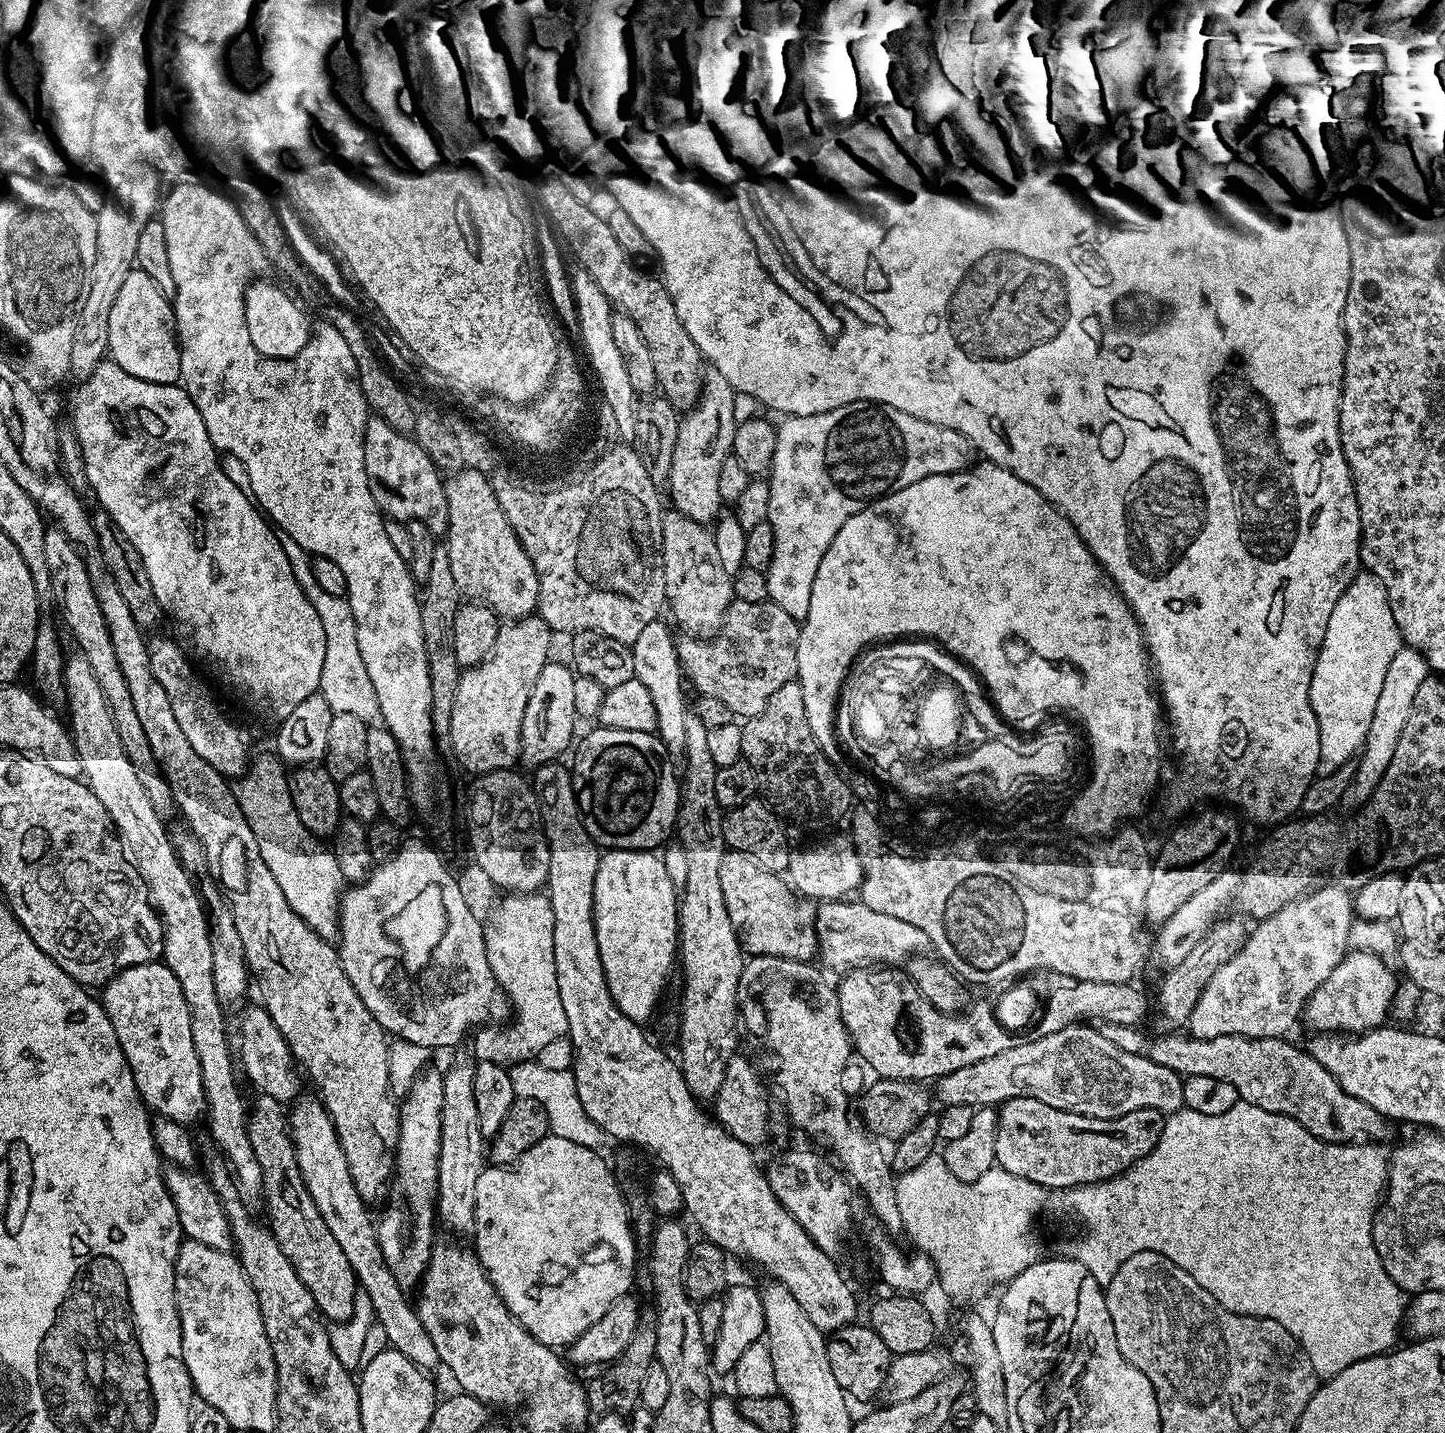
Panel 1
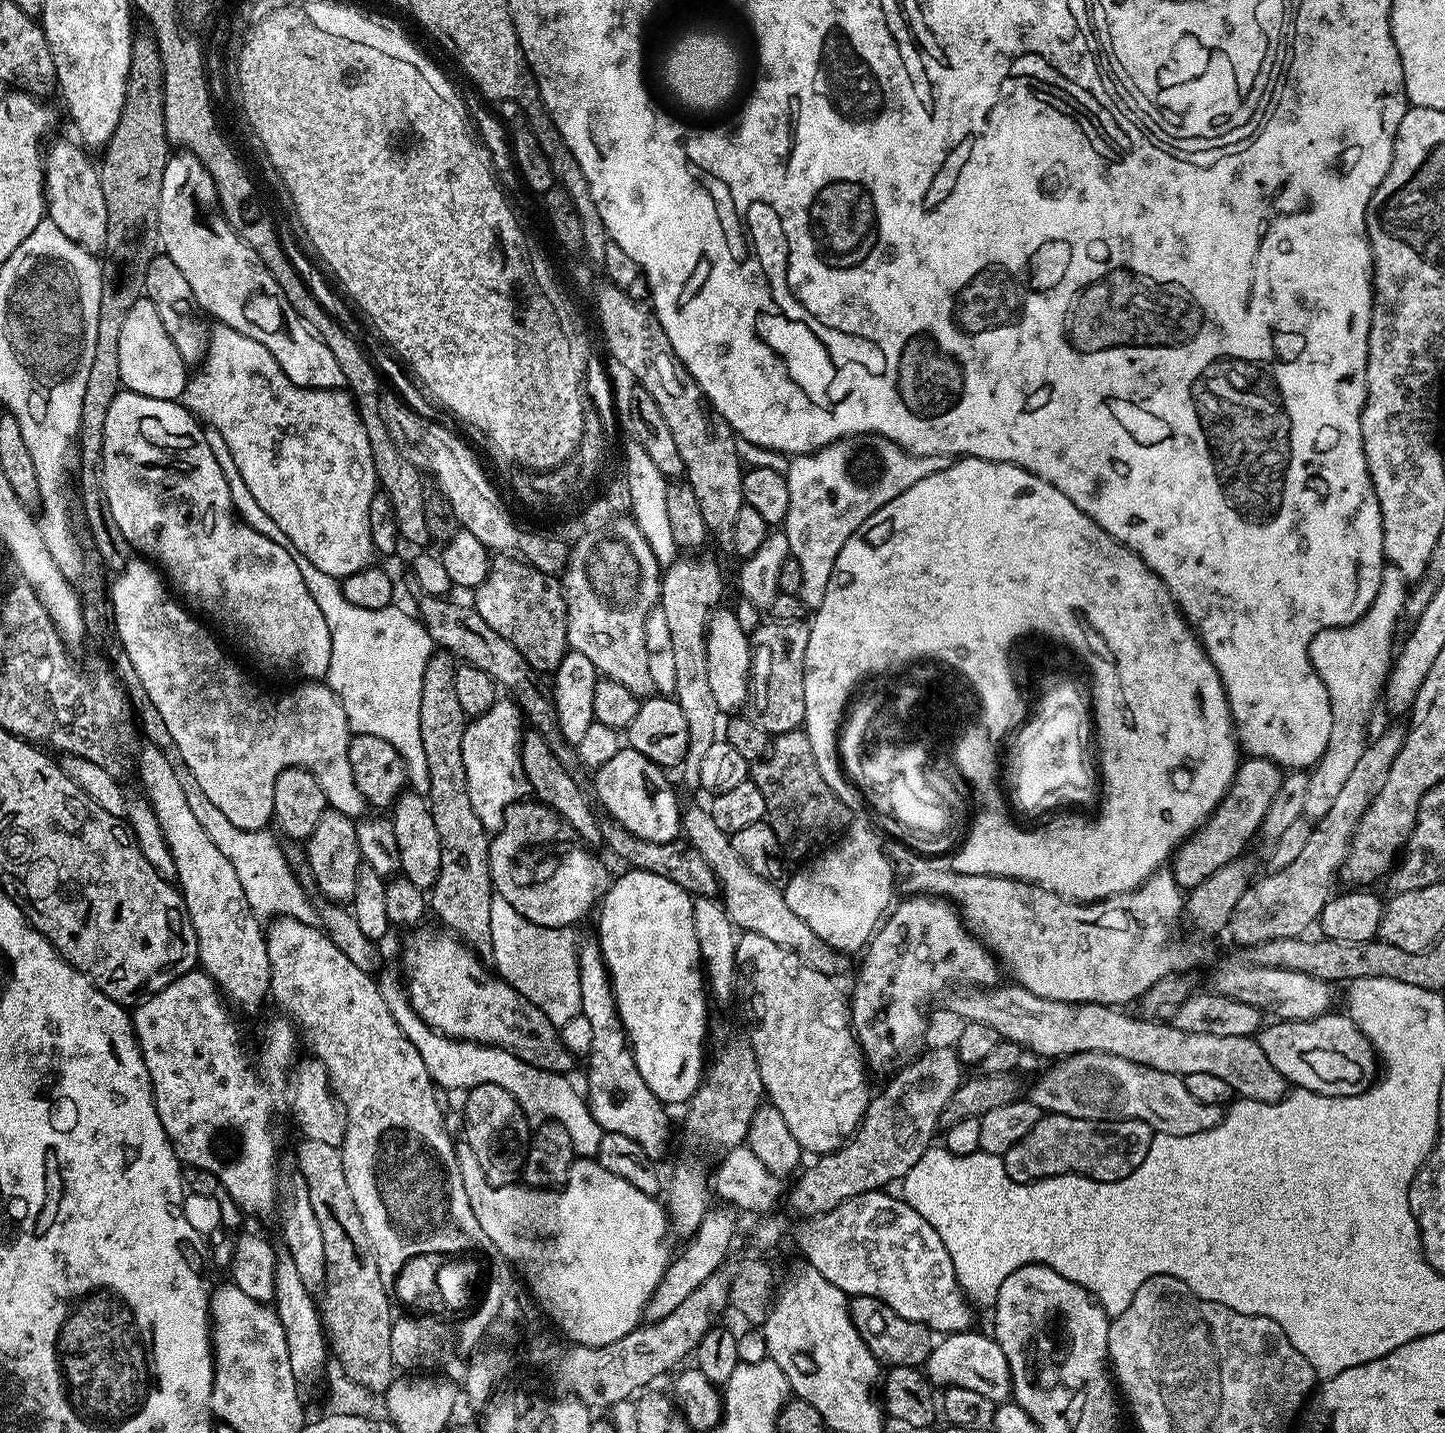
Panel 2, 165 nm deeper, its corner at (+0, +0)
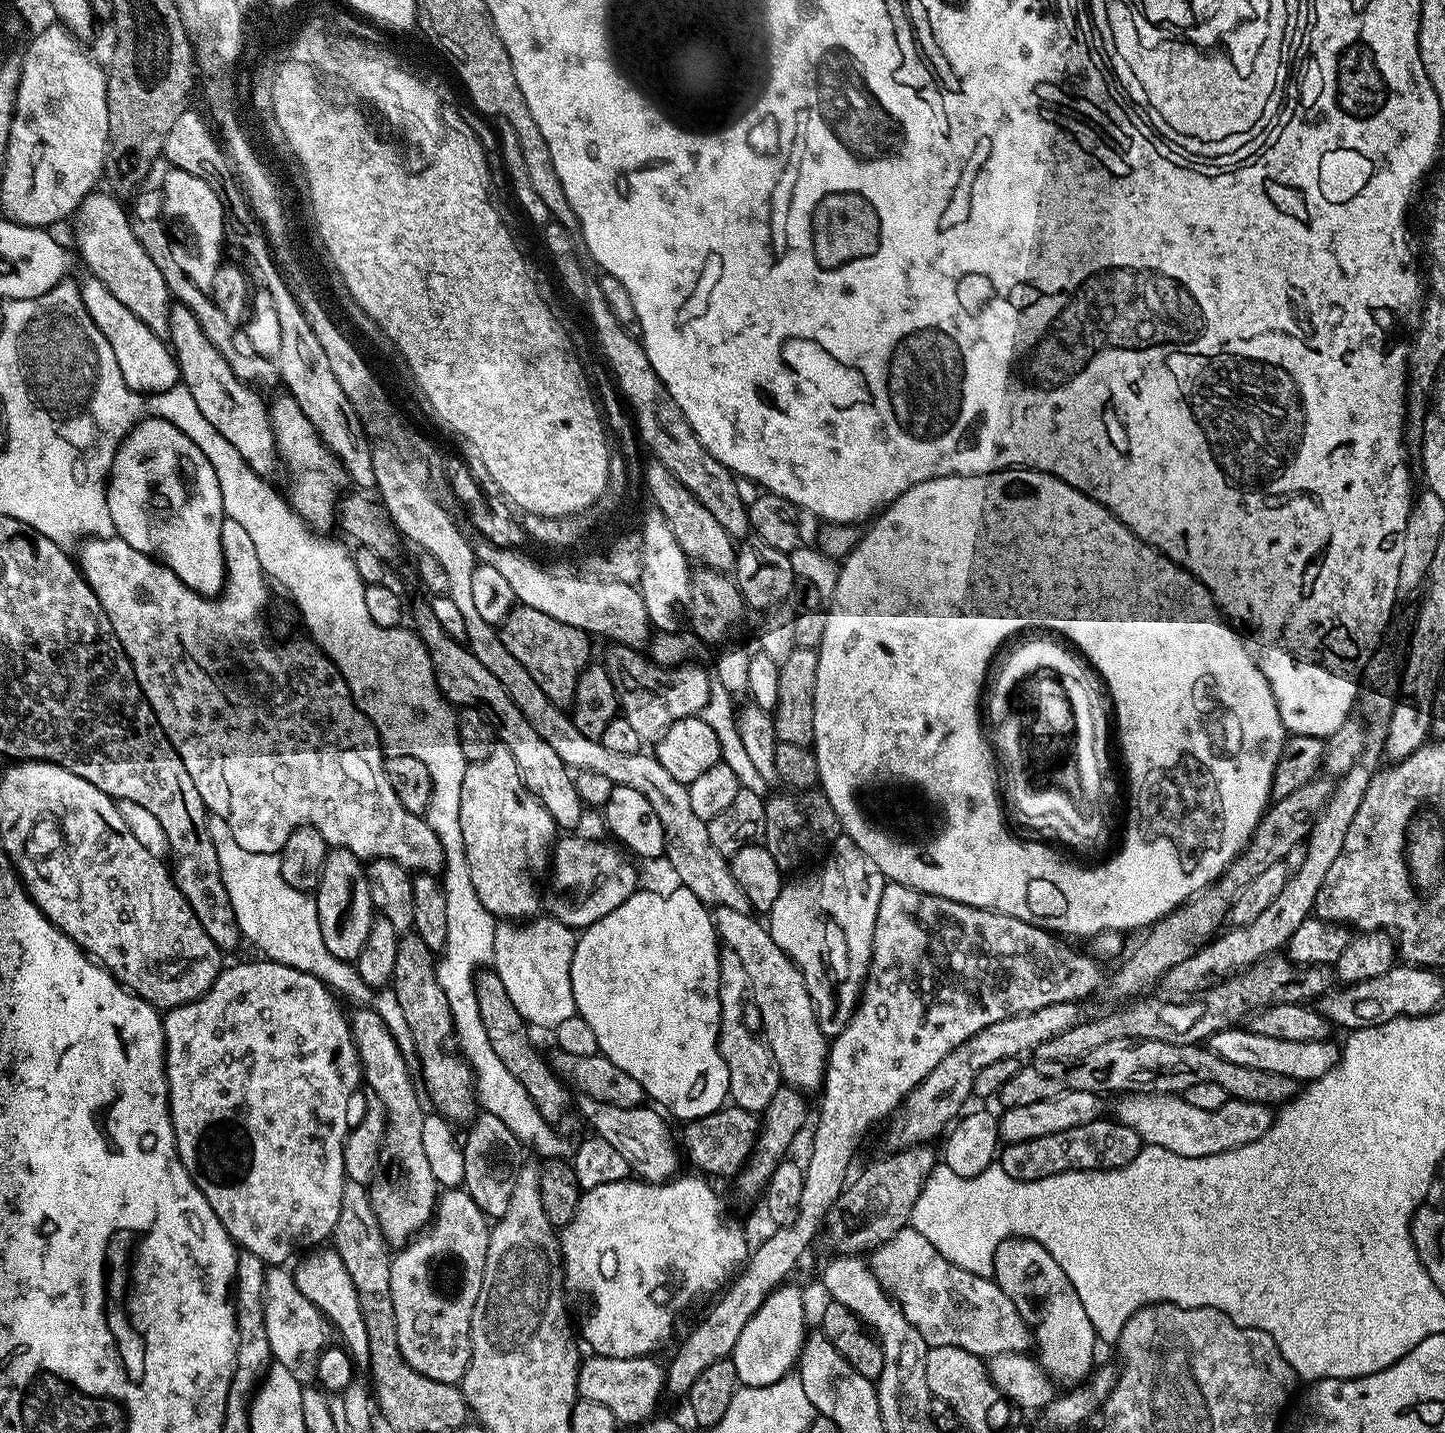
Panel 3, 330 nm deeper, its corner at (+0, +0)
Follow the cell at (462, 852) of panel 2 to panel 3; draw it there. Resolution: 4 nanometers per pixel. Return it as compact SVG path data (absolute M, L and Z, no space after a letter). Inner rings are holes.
M477 971L474 996L478 998L478 1014L482 1017L482 1026L490 1037L490 1047L494 1049L494 1054L498 1054L506 1070L510 1070L510 1074L514 1074L514 1078L518 1078L518 1082L526 1086L526 1092L530 1094L530 1098L538 1106L538 1112L548 1124L553 1125L561 1134L574 1131L579 1124L582 1124L582 1120L574 1111L573 1093L569 1085L556 1075L546 1056L536 1049L530 1025L524 1021L522 1014L514 1006L513 999L509 997L509 992L502 986L502 981L495 971Z

